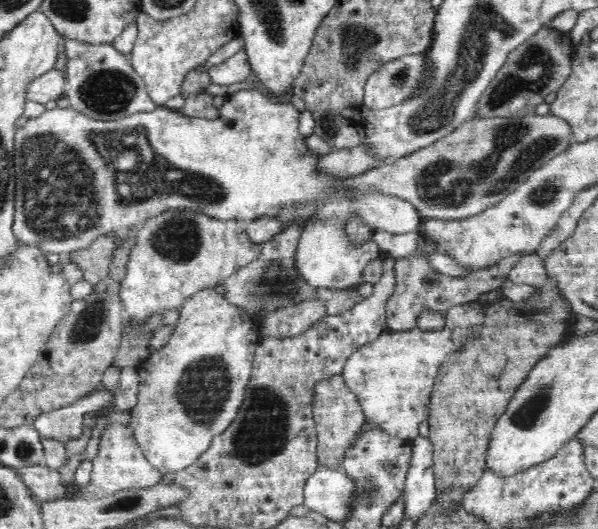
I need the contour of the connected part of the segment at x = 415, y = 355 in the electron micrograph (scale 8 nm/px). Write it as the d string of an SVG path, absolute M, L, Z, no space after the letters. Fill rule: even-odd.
M473 303L452 306L443 314L445 326L442 331L388 330L377 340L365 343L349 355L342 376L345 384L357 395L366 420L377 423L381 429L402 439L414 439L419 425L428 420L432 390L445 358L453 356L467 344L471 332L483 326L484 305Z

